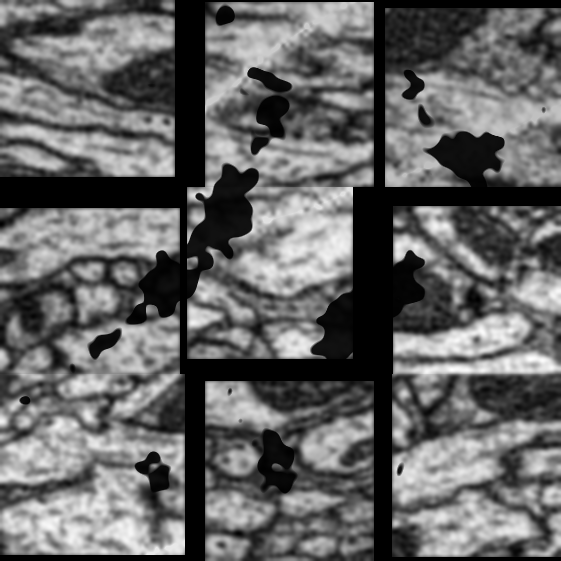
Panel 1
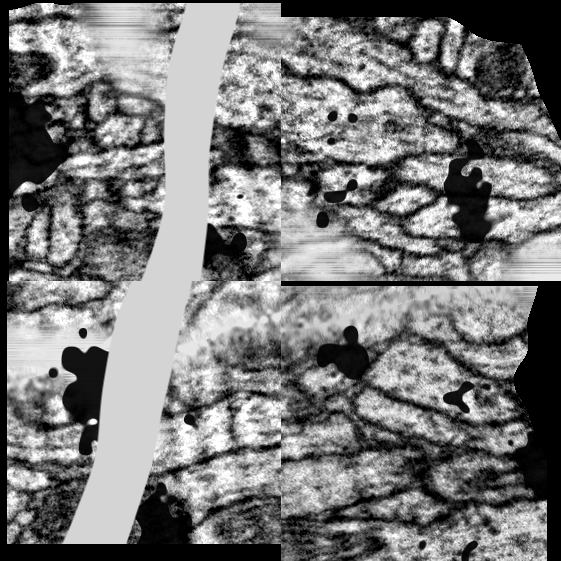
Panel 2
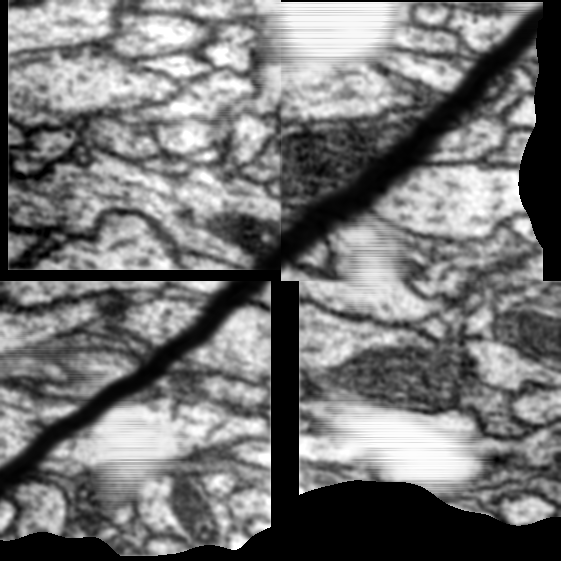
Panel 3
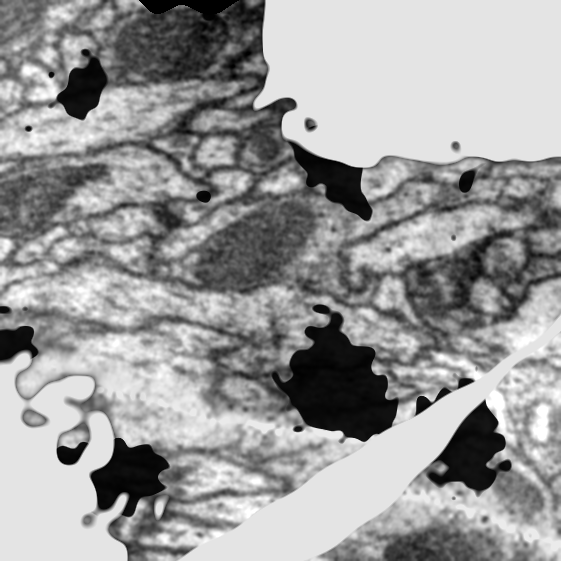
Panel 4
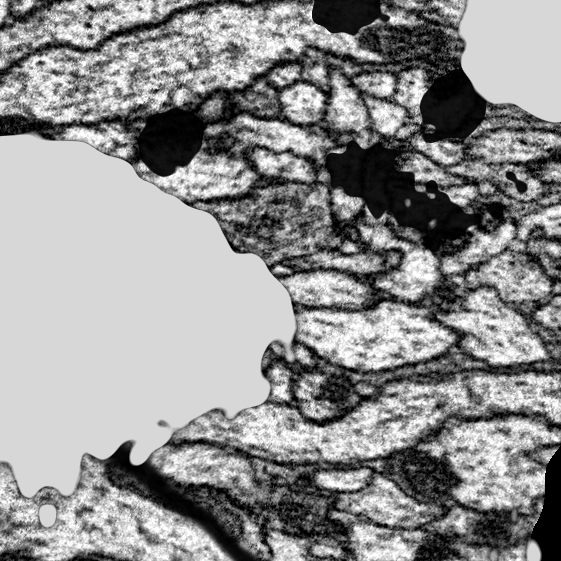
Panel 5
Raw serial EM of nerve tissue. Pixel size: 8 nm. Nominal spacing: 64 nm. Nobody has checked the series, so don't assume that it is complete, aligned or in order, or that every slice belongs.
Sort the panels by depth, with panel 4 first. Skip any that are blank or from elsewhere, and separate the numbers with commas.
4, 1, 3, 2, 5

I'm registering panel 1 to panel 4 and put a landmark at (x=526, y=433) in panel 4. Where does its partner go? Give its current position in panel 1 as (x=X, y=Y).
(x=279, y=350)

